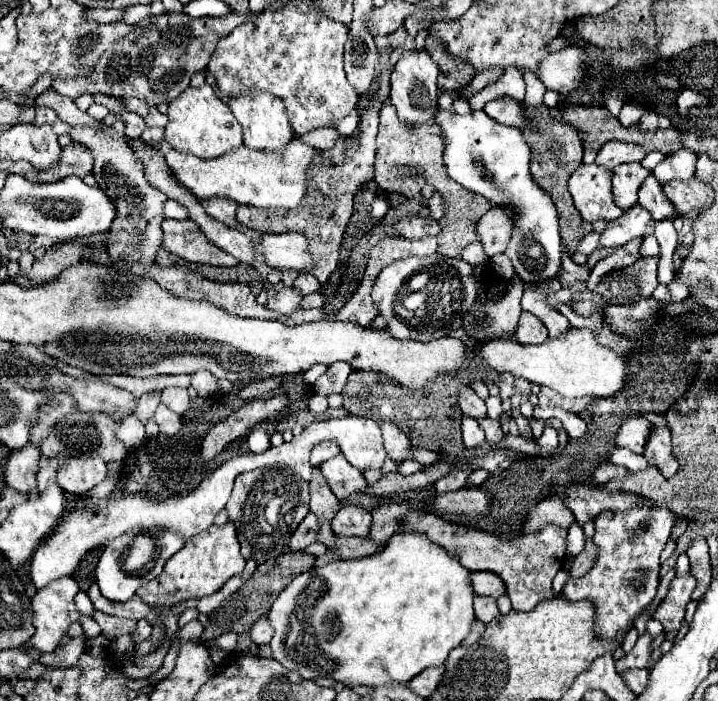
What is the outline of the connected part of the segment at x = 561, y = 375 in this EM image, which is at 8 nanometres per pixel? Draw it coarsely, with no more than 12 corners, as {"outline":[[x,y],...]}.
{"outline":[[589,329],[477,345],[481,365],[563,397],[611,397],[627,359]]}

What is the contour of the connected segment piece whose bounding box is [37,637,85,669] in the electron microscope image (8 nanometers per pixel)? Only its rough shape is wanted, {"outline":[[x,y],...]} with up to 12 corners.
{"outline":[[73,637],[53,653],[39,653],[37,661],[69,669],[85,651],[85,639]]}

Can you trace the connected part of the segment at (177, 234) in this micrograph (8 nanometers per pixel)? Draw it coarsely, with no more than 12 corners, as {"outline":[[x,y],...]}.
{"outline":[[163,221],[163,247],[189,263],[237,259],[215,247],[195,221]]}

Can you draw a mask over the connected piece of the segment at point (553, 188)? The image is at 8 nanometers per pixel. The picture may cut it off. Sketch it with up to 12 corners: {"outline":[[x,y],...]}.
{"outline":[[531,109],[531,177],[557,207],[565,251],[583,239],[567,191],[581,165],[577,129]]}

